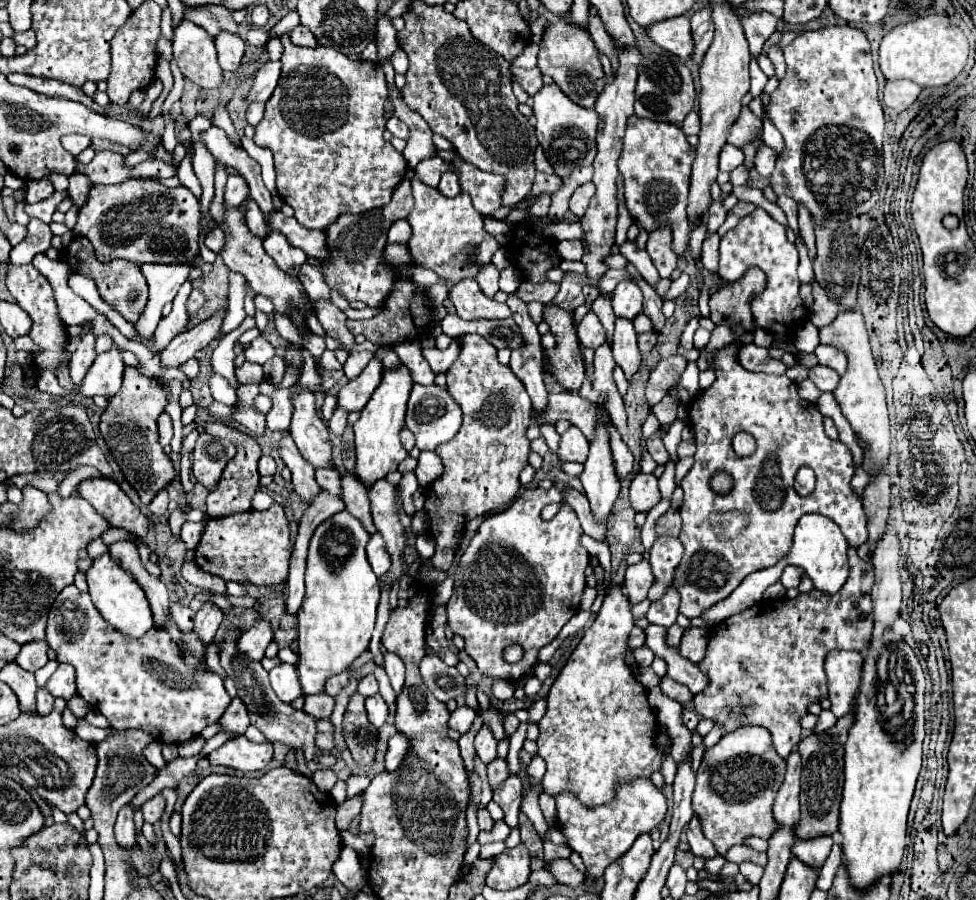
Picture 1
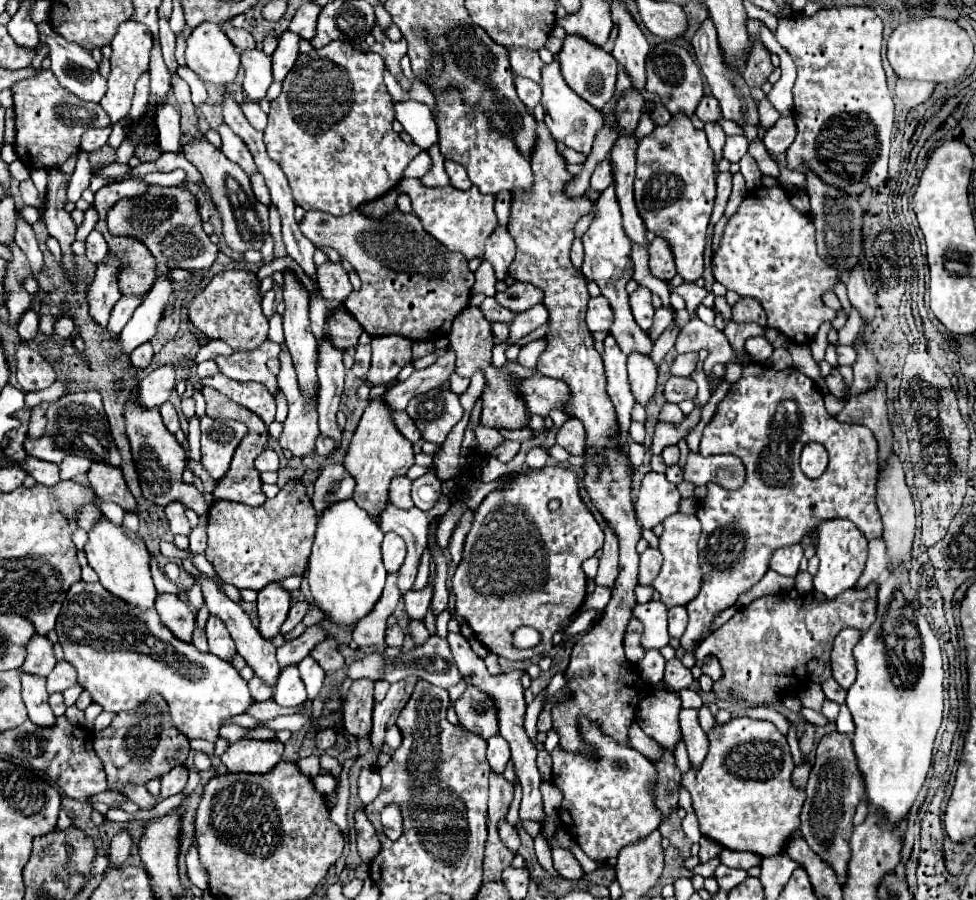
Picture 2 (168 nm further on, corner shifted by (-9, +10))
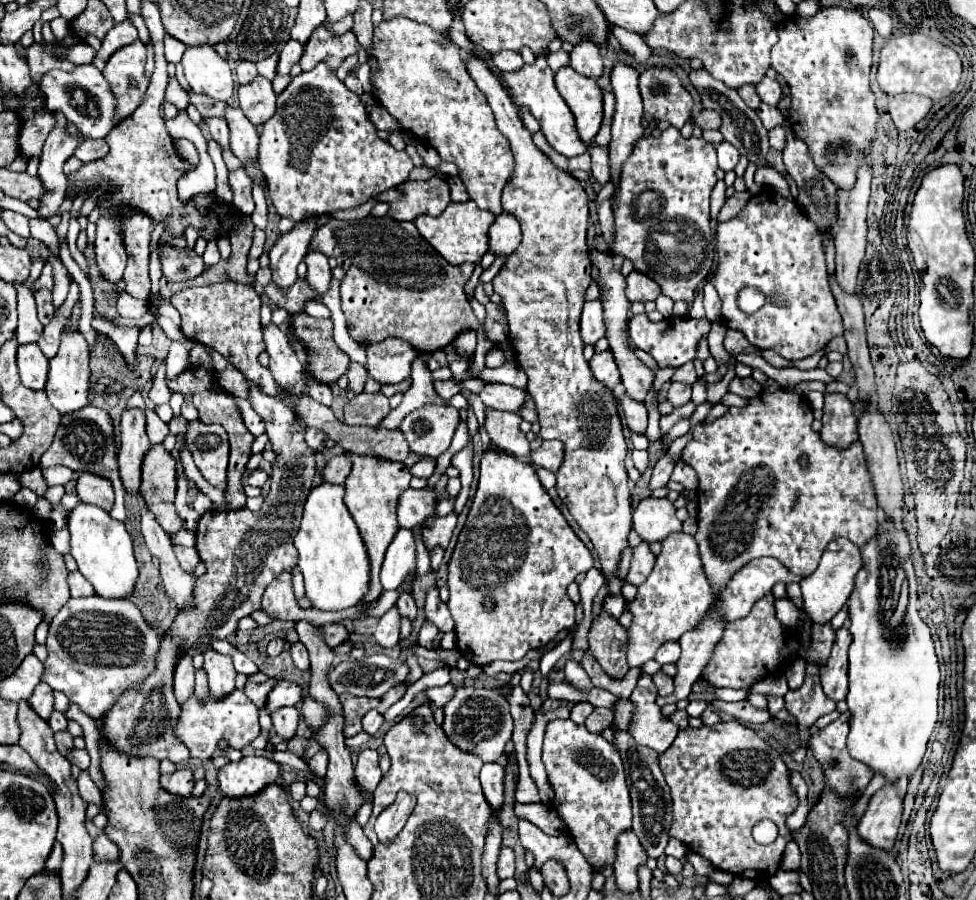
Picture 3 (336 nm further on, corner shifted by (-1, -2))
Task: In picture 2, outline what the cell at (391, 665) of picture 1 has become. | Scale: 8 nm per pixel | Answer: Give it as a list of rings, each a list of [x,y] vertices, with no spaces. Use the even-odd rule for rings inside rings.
[[[399,625],[387,627],[387,631],[385,631],[385,643],[387,643],[389,647],[403,645],[403,629],[401,629]]]

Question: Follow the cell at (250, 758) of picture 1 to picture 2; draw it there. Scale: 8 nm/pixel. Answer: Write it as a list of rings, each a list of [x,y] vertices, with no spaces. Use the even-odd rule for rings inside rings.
[[[241,739],[229,745],[229,749],[221,755],[221,761],[229,773],[267,773],[281,761],[281,755],[281,741]]]

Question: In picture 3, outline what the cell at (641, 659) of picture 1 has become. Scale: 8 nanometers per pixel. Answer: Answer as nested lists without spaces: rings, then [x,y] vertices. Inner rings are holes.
[[[643,673],[639,677],[637,687],[631,693],[631,701],[637,705],[637,711],[633,713],[629,731],[639,745],[663,753],[675,741],[679,729],[671,725],[671,721],[665,721],[661,717],[661,707],[655,705],[655,697],[657,697],[657,689],[653,677]]]

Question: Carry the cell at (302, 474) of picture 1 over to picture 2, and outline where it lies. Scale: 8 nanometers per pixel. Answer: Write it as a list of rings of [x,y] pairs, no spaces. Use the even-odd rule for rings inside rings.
[[[287,347],[281,349],[279,361],[281,361],[281,371],[277,375],[277,381],[289,407],[289,415],[287,421],[283,423],[283,433],[279,443],[283,449],[289,449],[295,457],[305,457],[311,451],[315,451],[315,437],[319,435],[317,399],[305,397],[301,393],[297,371],[293,367]]]

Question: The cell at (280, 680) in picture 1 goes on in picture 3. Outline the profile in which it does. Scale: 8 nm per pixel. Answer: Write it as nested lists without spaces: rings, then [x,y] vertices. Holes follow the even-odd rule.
[[[287,707],[287,709],[277,709],[275,713],[271,713],[273,719],[273,727],[281,737],[293,737],[297,723],[299,723],[299,711],[297,707]]]

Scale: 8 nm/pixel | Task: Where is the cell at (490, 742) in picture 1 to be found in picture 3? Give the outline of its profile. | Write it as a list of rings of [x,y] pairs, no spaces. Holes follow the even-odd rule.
[[[485,763],[481,769],[483,793],[493,809],[499,809],[503,805],[503,775],[505,769],[499,763]]]

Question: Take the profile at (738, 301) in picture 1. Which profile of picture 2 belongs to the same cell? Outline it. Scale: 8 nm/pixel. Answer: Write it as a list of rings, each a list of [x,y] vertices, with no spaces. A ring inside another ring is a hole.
[[[739,299],[739,303],[733,307],[733,321],[735,323],[757,323],[761,327],[767,327],[763,307],[751,299]]]

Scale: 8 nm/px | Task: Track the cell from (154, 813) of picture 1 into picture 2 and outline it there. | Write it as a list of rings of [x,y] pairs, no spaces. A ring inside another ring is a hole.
[[[177,765],[175,769],[171,769],[171,773],[165,773],[161,777],[161,799],[181,793],[187,785],[187,777],[189,777],[189,769],[185,765]]]

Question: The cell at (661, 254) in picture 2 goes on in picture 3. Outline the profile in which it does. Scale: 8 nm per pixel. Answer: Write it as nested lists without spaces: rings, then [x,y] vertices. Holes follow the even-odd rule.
[[[631,271],[627,275],[627,299],[629,301],[655,301],[661,293],[659,285],[655,285],[655,281],[651,281],[651,277],[647,277],[645,273],[637,273]]]

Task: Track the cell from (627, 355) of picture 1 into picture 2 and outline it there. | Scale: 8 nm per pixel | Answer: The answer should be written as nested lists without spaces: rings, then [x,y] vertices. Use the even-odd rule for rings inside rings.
[[[641,353],[629,357],[627,369],[629,369],[631,393],[633,393],[635,401],[645,407],[653,399],[653,393],[657,387],[657,369],[655,369],[651,357],[643,357]]]

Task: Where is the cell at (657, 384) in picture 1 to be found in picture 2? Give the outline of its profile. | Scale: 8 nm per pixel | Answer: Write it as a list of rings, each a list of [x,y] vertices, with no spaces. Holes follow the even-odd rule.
[[[685,353],[685,355],[677,355],[673,365],[671,365],[671,375],[681,375],[681,377],[689,377],[691,371],[697,367],[699,355],[697,353]]]

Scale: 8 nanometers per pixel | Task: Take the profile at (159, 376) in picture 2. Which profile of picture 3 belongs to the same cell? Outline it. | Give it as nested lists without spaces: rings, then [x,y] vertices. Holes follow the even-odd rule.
[[[125,409],[121,415],[121,449],[119,449],[119,475],[123,485],[137,493],[141,483],[141,459],[151,443],[145,433],[143,409]]]

